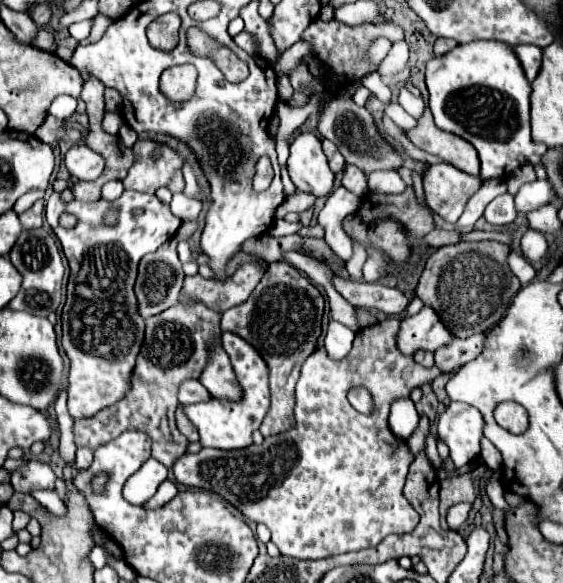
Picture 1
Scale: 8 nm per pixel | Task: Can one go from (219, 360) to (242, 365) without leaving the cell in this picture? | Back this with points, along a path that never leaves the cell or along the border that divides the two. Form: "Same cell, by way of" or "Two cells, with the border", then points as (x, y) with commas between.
Two cells, with the border (211, 397), (231, 401), (239, 401), (241, 398), (241, 386), (235, 377), (230, 356), (228, 356), (228, 353), (219, 341)

